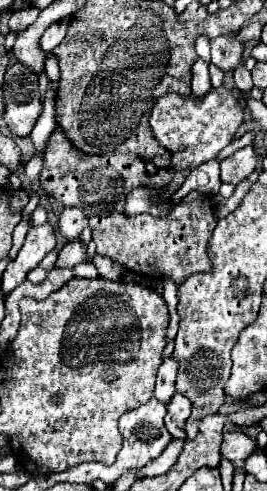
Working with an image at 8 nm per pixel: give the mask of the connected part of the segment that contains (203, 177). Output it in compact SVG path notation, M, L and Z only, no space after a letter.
M208 161L208 165L200 165L200 169L194 169L186 177L184 185L176 191L170 209L174 209L180 203L180 199L184 195L188 195L190 191L200 191L200 193L206 193L206 195L216 195L218 189L220 189L220 185L222 185L222 181L220 181L218 161Z

